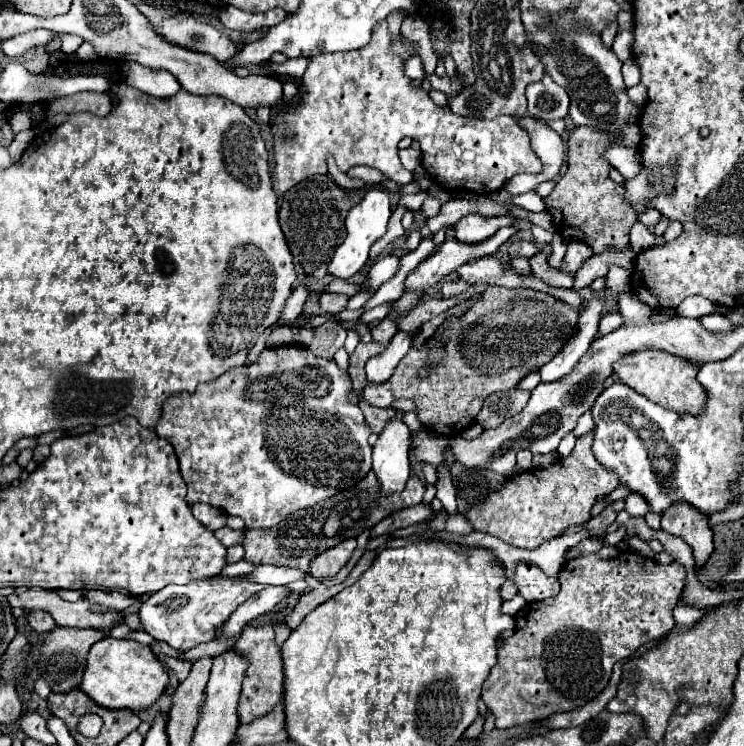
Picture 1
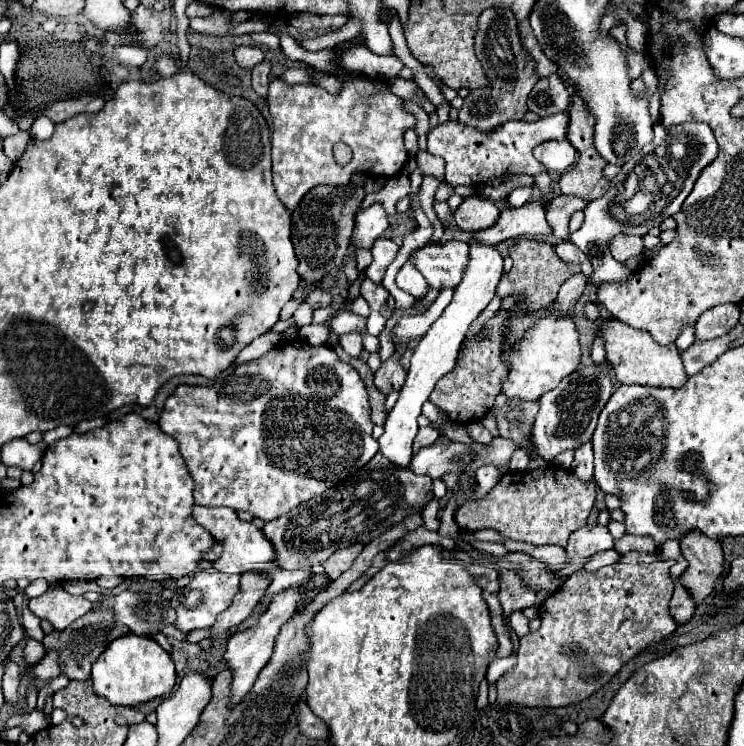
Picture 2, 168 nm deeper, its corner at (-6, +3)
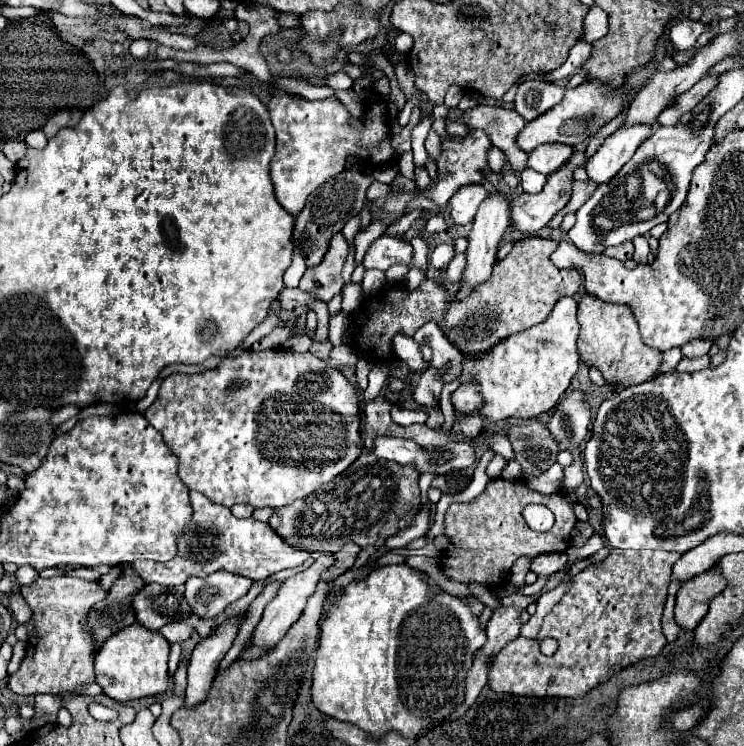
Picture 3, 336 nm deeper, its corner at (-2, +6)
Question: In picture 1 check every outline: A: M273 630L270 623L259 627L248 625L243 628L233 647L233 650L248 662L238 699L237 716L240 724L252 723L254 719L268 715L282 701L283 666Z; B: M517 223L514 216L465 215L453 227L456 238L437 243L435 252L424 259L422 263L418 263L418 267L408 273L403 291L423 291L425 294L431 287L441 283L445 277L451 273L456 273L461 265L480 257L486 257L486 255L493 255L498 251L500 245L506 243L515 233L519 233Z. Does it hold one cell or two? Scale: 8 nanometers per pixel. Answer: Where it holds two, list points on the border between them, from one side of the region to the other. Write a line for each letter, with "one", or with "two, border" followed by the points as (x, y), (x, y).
A: one
B: two, border (516, 225), (502, 227), (491, 237), (475, 245), (466, 245), (456, 238)

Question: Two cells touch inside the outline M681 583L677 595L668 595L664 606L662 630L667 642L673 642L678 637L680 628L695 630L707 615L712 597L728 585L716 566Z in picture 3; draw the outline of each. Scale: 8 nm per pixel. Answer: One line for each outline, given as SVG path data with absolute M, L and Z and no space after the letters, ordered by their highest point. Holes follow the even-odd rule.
M714 566L711 570L699 573L699 576L681 583L681 588L676 593L674 619L680 628L695 630L707 615L712 597L721 593L728 582L719 568Z
M668 595L664 606L662 616L662 630L667 642L673 642L679 634L680 626L675 621L674 609L676 605L676 596Z

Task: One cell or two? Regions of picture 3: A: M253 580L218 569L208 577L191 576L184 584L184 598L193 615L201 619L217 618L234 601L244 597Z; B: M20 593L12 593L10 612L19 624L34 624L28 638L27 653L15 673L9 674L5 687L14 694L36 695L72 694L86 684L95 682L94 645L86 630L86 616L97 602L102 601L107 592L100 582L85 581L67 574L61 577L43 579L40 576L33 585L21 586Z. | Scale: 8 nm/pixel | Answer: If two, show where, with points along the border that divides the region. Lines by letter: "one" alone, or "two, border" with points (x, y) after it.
A: one
B: two, border (19, 594), (30, 608), (30, 622)

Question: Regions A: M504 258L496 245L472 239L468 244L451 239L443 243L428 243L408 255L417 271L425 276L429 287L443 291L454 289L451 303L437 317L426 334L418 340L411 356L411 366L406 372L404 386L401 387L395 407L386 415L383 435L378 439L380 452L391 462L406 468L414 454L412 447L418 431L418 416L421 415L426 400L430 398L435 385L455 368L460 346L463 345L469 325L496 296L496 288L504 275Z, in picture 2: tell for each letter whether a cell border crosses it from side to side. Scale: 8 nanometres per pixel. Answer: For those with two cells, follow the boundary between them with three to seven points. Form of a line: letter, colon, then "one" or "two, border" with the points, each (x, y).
A: two, border (469, 244), (467, 261), (461, 278), (453, 288)

